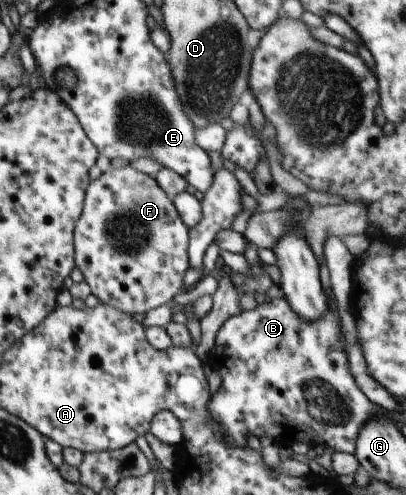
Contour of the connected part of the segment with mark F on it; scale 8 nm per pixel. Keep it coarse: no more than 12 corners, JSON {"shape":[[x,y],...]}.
{"shape":[[130,165],[90,182],[75,267],[133,316],[185,291],[189,228]]}

